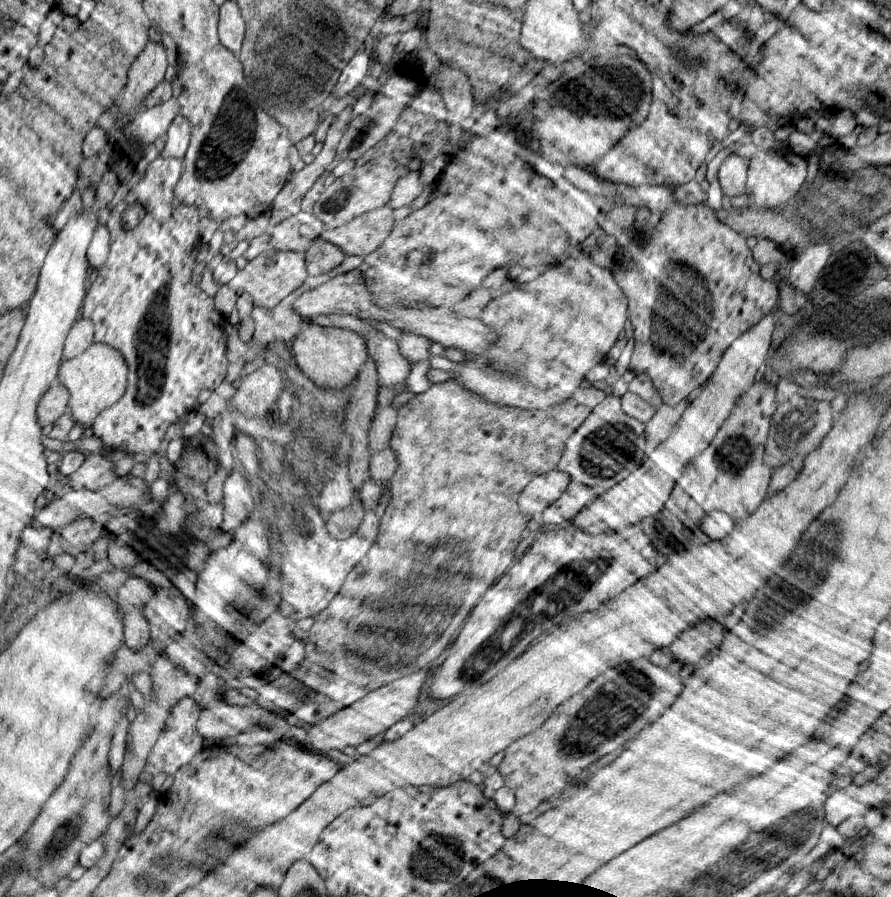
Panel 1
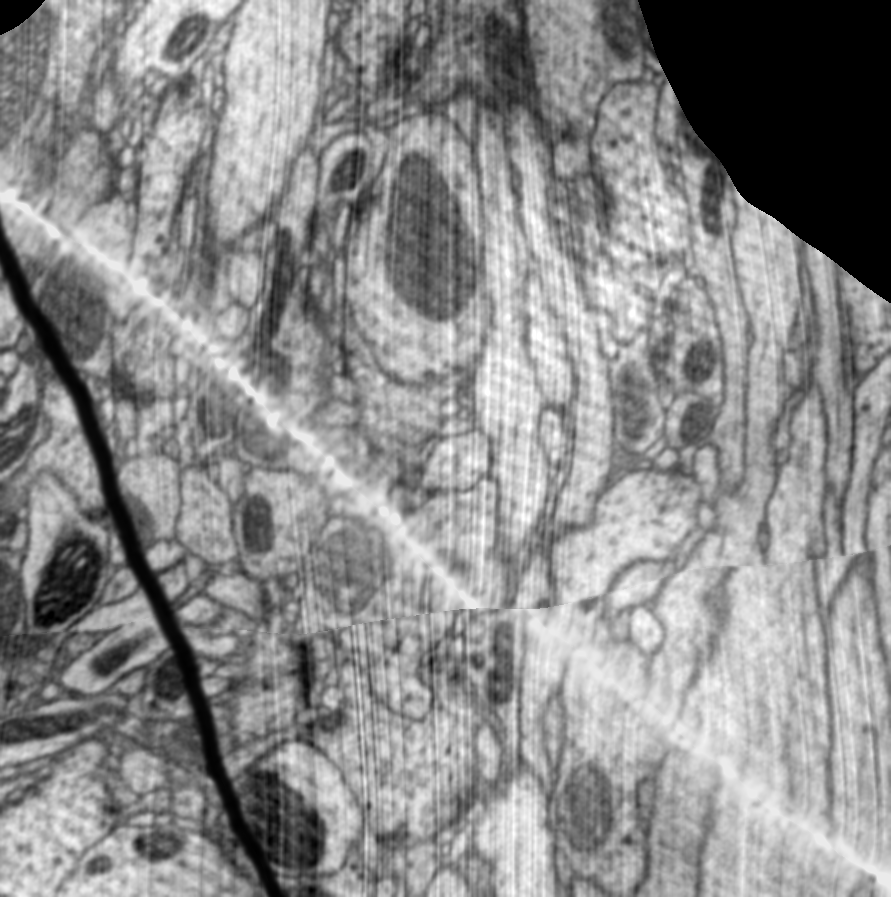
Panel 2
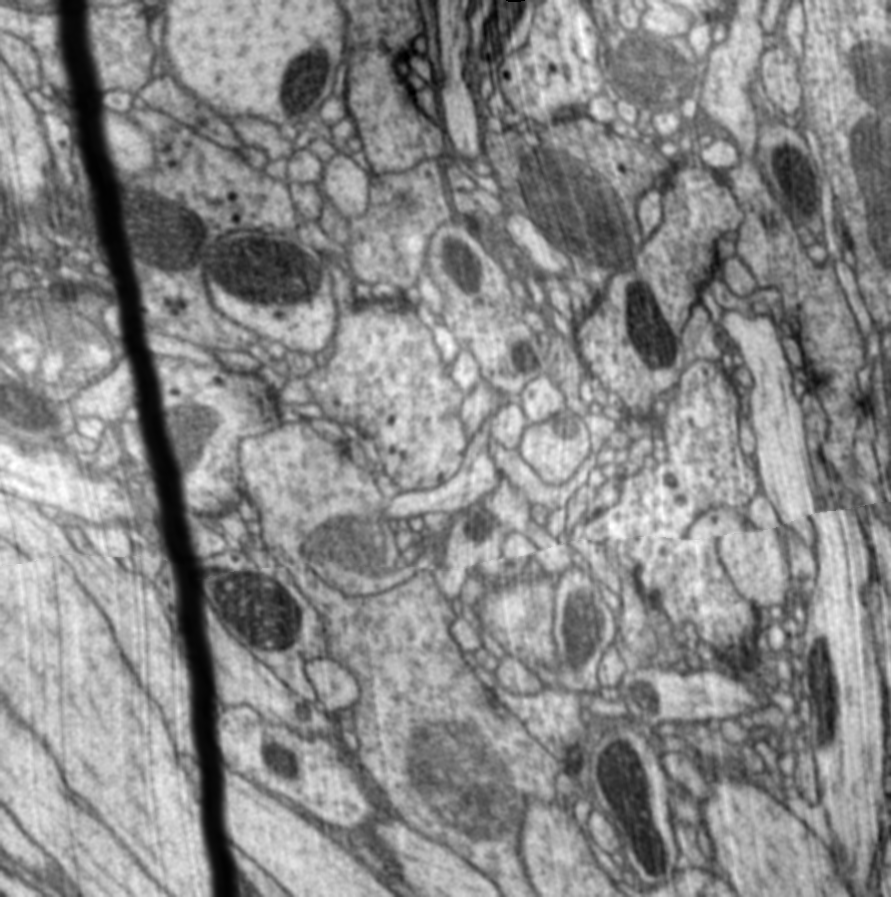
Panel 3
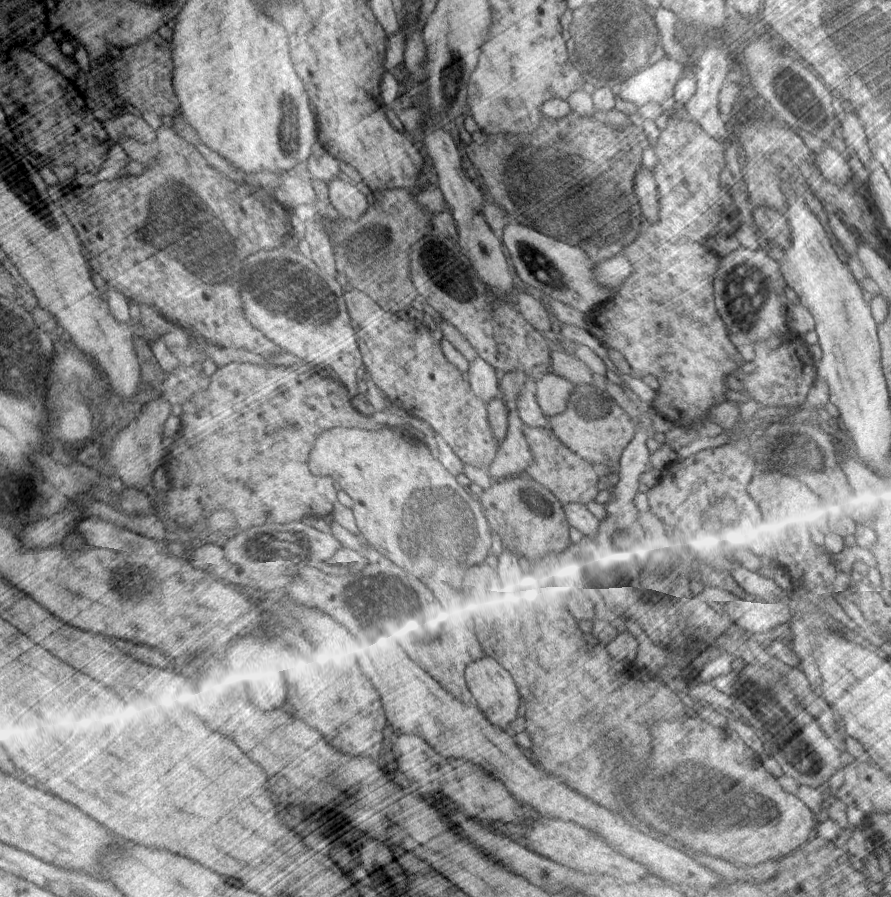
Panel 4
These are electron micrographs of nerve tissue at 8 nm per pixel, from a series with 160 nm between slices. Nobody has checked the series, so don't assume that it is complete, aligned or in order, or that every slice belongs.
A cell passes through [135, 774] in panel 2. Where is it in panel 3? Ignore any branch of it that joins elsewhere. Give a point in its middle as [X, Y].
[347, 184]

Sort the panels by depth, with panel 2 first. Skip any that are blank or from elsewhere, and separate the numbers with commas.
2, 4, 3, 1

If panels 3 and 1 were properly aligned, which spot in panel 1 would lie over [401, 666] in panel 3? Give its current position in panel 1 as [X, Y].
[469, 487]

